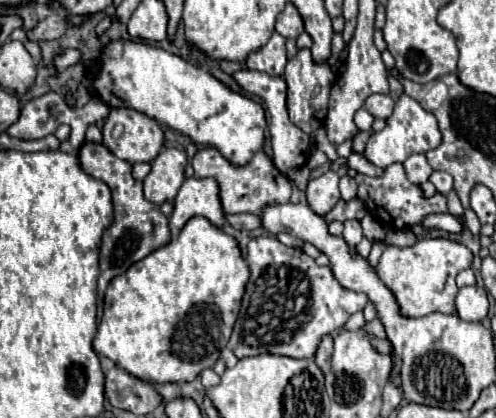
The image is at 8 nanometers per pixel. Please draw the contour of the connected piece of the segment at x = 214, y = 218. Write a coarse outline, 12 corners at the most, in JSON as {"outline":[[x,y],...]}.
{"outline":[[186,179],[174,199],[170,233],[202,215],[220,227],[218,183]]}

